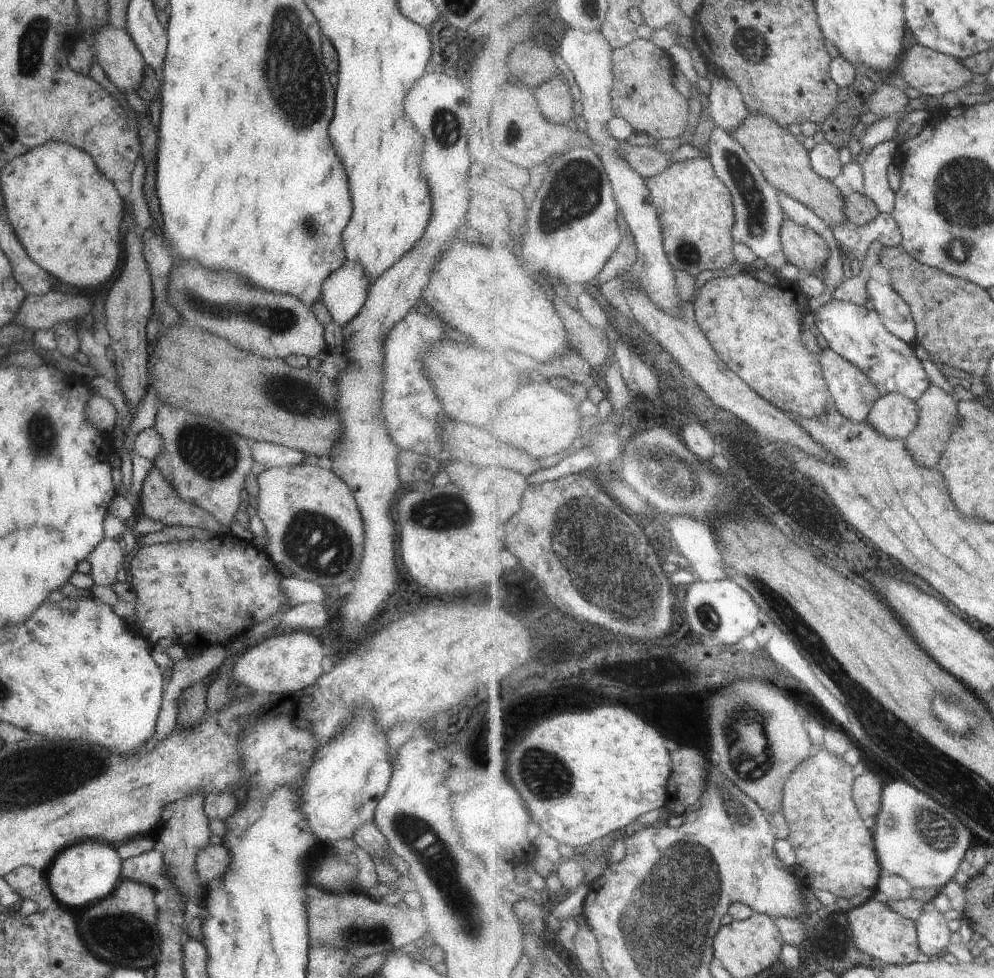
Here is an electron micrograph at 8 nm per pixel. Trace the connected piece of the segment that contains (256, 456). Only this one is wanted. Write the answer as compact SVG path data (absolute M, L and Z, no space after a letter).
M261 441L255 442L250 450L253 462L261 464L265 469L295 466L305 457L305 454L299 450Z

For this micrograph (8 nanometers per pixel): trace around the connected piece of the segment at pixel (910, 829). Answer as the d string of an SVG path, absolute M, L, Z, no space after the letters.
M905 780L884 788L873 836L880 868L903 878L913 889L941 889L953 880L975 838L951 810Z

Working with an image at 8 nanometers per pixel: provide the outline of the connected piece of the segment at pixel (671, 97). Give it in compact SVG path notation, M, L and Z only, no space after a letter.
M640 38L625 48L613 50L611 56L613 56L614 74L611 90L614 117L625 118L635 131L651 134L659 141L663 138L679 138L681 134L685 134L689 126L689 102L673 84L675 66L668 52L659 48L654 42Z

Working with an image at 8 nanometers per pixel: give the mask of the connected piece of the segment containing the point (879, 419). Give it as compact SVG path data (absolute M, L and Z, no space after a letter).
M887 394L875 402L868 422L885 438L905 441L917 428L919 410L903 394Z

